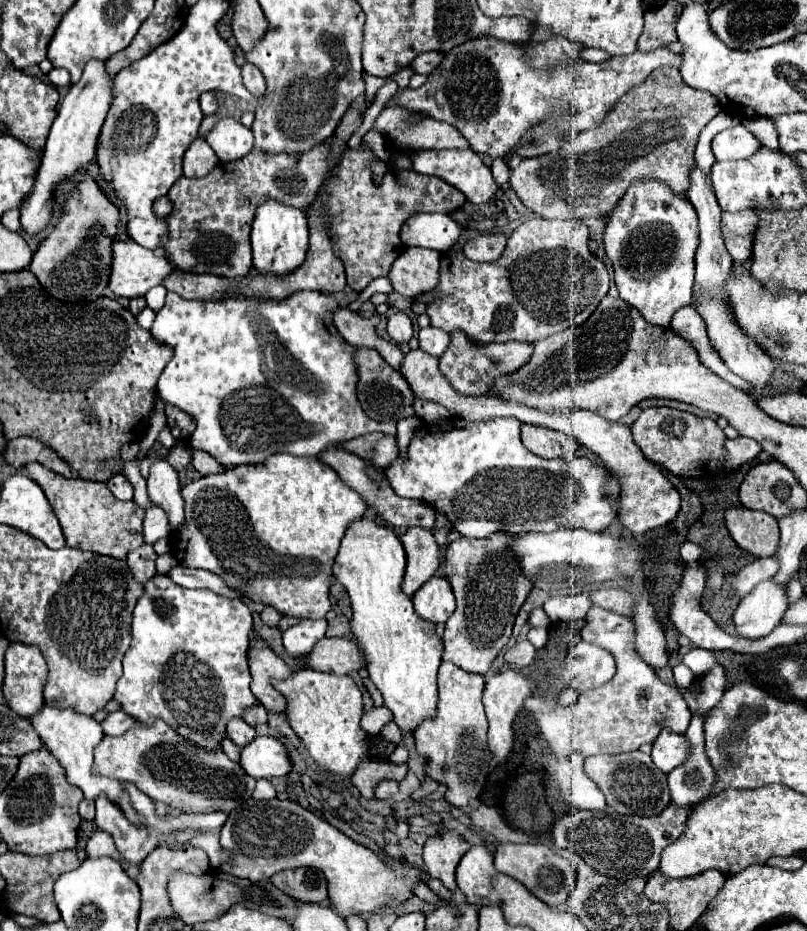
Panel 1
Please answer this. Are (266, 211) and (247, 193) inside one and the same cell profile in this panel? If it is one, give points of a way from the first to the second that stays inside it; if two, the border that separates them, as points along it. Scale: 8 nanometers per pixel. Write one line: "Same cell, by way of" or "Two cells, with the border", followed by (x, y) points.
Two cells, with the border (254, 268), (250, 233), (256, 205), (265, 201), (265, 198), (273, 197), (279, 200), (279, 202), (289, 203), (306, 211)

